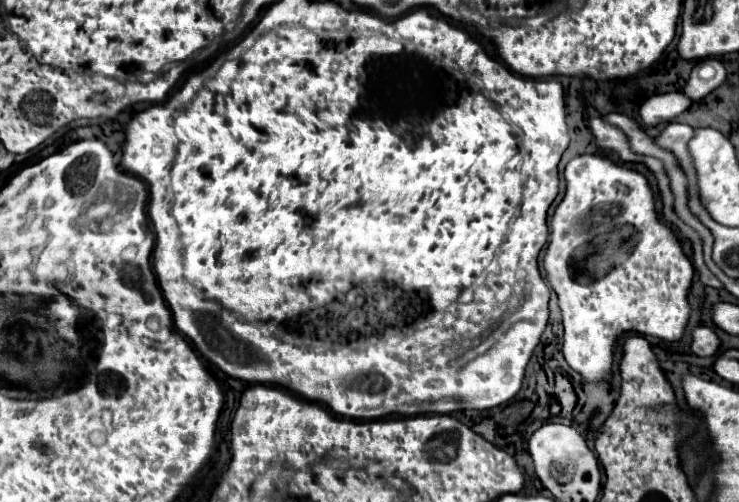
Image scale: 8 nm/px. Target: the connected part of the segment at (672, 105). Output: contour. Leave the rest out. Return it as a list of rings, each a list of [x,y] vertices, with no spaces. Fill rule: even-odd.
[[[664,93],[664,95],[652,95],[648,97],[640,107],[640,123],[644,127],[652,127],[660,121],[672,121],[680,113],[684,113],[690,107],[690,99],[684,93]]]

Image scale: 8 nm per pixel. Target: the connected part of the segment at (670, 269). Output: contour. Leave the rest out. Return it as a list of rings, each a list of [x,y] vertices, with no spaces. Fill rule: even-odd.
[[[578,155],[564,167],[564,181],[566,191],[562,201],[558,203],[552,221],[550,221],[550,245],[544,255],[544,271],[546,279],[552,285],[552,289],[558,295],[558,305],[562,311],[563,355],[568,365],[578,371],[586,381],[602,381],[610,377],[612,367],[612,355],[616,337],[624,331],[642,333],[642,335],[656,335],[664,341],[678,341],[684,333],[684,327],[690,317],[690,307],[686,301],[688,289],[692,285],[694,267],[690,259],[682,253],[682,247],[676,239],[676,235],[664,225],[654,209],[652,201],[652,189],[644,175],[626,169],[622,165],[612,163],[606,157],[598,155]],[[614,225],[632,225],[638,231],[638,243],[626,263],[622,267],[614,267],[604,279],[598,279],[590,285],[580,285],[570,277],[570,255],[576,247],[582,243],[588,243],[592,235],[598,235],[602,231],[608,231]]]

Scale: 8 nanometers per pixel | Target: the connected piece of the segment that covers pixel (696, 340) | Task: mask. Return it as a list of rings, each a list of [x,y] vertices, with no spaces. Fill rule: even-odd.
[[[694,327],[692,329],[692,353],[698,357],[714,357],[720,349],[720,339],[708,327]]]

